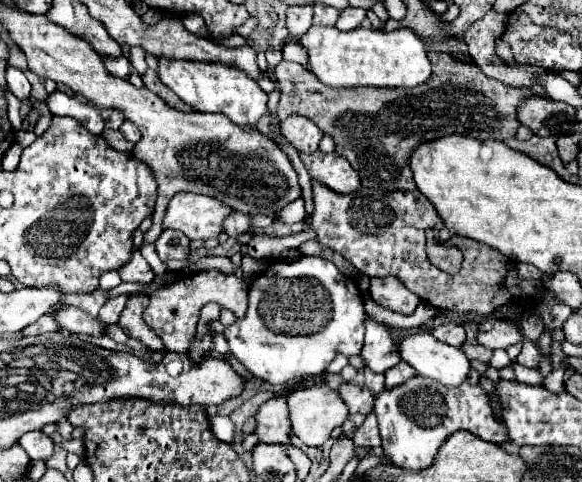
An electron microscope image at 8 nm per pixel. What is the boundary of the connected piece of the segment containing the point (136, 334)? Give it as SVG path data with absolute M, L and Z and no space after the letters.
M133 295L129 299L129 303L125 305L125 311L121 313L119 325L121 325L121 329L129 337L139 339L149 349L153 349L153 351L165 351L165 345L163 345L161 337L155 331L151 331L151 327L147 327L145 319L143 319L143 311L145 311L147 305L149 305L149 297L147 295Z

